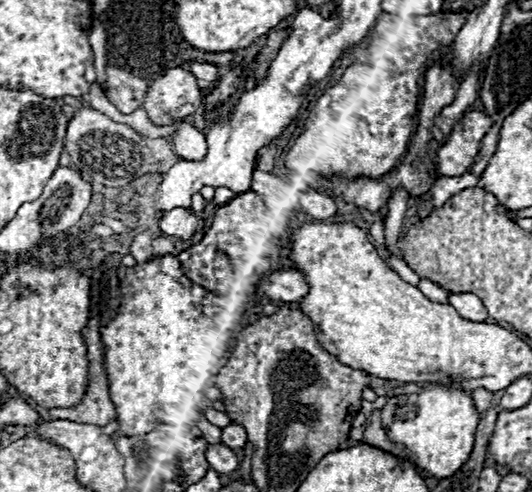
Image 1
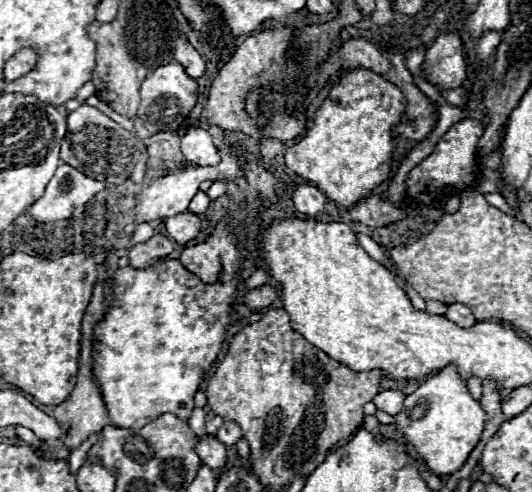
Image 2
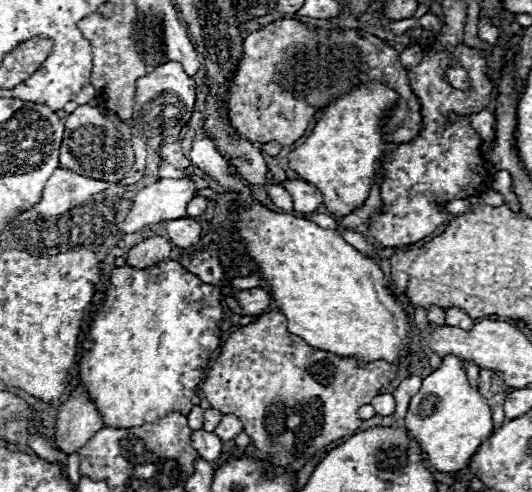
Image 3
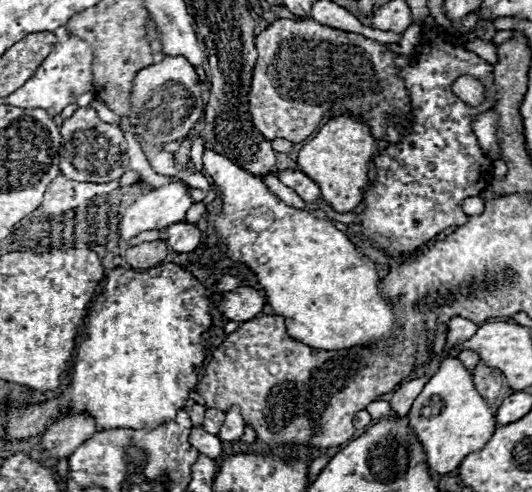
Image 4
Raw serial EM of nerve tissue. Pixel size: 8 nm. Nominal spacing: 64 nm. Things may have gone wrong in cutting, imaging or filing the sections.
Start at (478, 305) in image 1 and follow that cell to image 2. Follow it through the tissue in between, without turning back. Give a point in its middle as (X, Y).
(459, 314)

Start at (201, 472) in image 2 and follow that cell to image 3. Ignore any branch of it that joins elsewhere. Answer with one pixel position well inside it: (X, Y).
(199, 485)

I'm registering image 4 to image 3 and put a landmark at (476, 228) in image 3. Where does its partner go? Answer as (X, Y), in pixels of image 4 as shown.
(476, 227)

